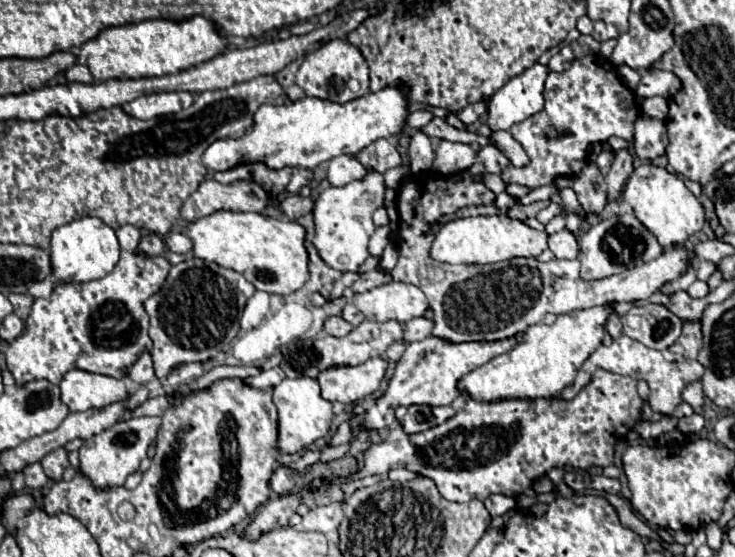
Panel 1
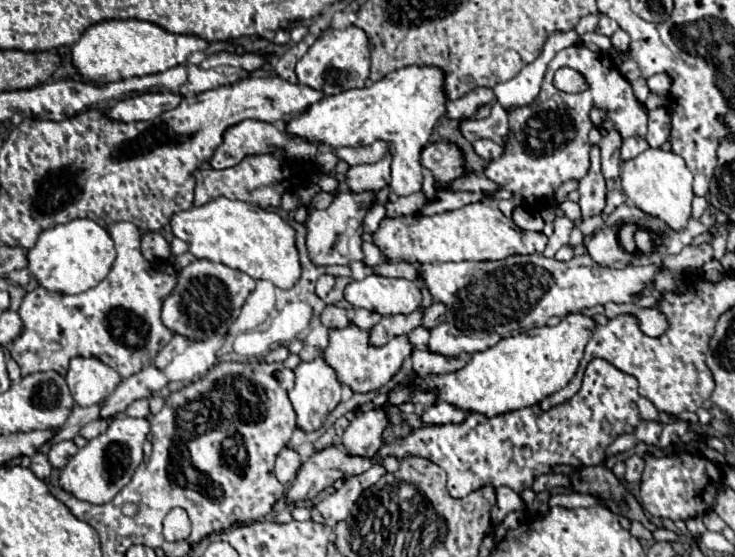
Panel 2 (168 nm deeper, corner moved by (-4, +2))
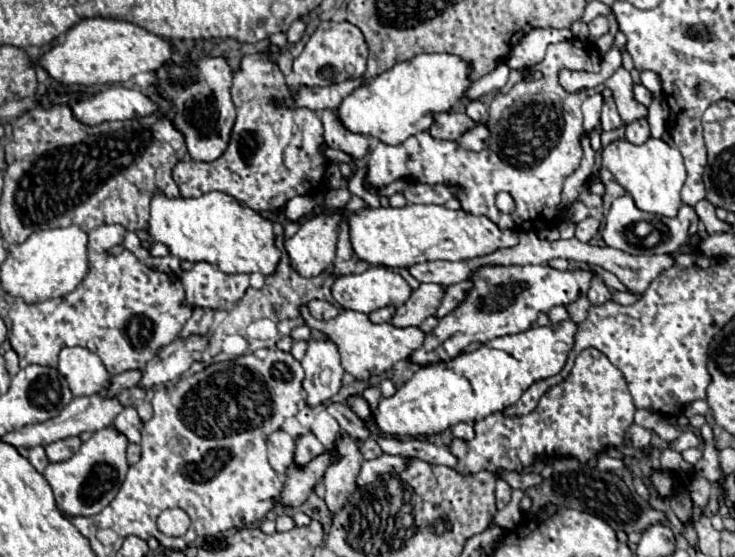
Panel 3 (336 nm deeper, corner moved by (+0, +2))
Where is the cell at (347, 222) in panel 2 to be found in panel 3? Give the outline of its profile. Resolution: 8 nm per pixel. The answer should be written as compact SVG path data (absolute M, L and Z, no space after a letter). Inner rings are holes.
M338 211L318 213L302 223L294 237L286 239L284 247L298 273L304 277L316 277L332 265L336 257L340 219Z

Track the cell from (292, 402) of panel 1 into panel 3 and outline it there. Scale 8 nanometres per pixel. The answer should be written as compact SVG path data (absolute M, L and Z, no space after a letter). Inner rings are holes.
M312 339L300 363L306 373L302 381L302 389L306 393L306 405L318 407L328 403L330 397L338 393L344 375L336 345L332 341Z

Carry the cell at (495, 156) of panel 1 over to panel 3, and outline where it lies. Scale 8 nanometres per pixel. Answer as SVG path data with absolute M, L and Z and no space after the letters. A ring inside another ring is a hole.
M476 125L474 129L466 131L460 141L458 141L464 149L470 149L470 151L482 151L490 145L490 133L486 129L486 125Z

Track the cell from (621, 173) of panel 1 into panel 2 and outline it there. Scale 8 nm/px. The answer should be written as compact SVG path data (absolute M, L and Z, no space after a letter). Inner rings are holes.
M628 137L628 139L624 139L620 159L622 159L622 161L632 159L632 157L640 155L640 153L646 151L646 149L648 149L648 141L646 141L644 137Z

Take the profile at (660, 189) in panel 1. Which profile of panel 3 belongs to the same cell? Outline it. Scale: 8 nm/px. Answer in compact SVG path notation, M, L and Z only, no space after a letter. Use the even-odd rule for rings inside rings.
M648 139L644 145L630 145L628 141L614 141L610 143L604 153L604 167L614 175L614 179L624 187L626 193L632 195L638 209L676 217L678 209L684 205L680 191L686 183L686 167L680 151L676 147L666 145L662 139Z

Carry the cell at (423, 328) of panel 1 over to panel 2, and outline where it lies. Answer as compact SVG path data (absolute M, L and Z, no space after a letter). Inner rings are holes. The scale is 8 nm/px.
M432 301L432 305L426 309L424 313L424 321L422 321L422 327L426 329L434 329L436 325L440 325L444 321L444 313L446 313L446 307L438 301Z

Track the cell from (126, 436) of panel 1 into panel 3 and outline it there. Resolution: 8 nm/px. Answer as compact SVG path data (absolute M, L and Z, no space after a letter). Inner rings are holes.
M104 427L96 431L86 443L82 443L80 451L74 453L74 457L62 463L50 463L44 471L44 477L54 491L60 511L68 517L72 515L88 517L100 513L116 497L126 477L128 471L126 449L128 449L126 435L114 427Z

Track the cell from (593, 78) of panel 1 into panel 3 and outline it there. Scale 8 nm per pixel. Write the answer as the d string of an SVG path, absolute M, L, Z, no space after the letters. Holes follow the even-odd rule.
M570 39L570 41L562 41L562 43L554 43L548 47L546 57L542 61L542 65L538 65L538 69L542 71L542 79L538 81L520 81L516 83L506 95L498 93L490 105L490 119L488 119L488 129L490 129L490 145L488 149L476 153L476 151L468 151L462 145L458 145L456 141L440 141L434 139L430 133L418 133L410 139L406 139L402 145L386 145L386 143L378 143L368 159L368 173L364 177L364 187L370 193L376 193L380 187L390 185L396 179L408 179L408 181L418 181L418 183L450 183L450 185L460 185L462 193L458 195L462 209L474 215L486 215L488 219L492 219L500 229L514 229L514 231L540 231L540 229L548 229L548 227L556 227L558 225L558 211L556 207L560 205L560 193L562 193L562 185L564 179L568 175L572 175L578 167L580 167L580 159L582 159L582 145L580 145L580 137L582 137L582 111L580 105L586 97L600 93L604 89L614 91L614 101L618 107L618 113L622 115L622 123L628 125L632 121L644 119L648 109L644 105L640 105L634 99L632 93L632 77L630 73L620 67L610 79L606 79L606 83L598 85L596 89L590 91L580 91L580 93L566 93L560 85L558 85L558 71L560 69L576 69L576 71L592 71L598 73L600 71L600 53L598 49L590 43L590 41L580 41L580 39ZM500 191L508 191L512 195L512 199L516 201L516 209L510 215L504 215L496 209L494 199L496 193Z

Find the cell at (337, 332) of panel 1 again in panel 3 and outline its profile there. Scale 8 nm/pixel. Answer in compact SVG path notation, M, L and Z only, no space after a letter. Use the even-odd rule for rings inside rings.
M314 299L314 301L308 303L308 309L310 309L310 315L314 319L334 319L338 315L338 309L332 303L328 303L328 301Z

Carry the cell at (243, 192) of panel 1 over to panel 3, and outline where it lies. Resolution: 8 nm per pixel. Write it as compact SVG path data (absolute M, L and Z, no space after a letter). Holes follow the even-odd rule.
M260 53L242 57L230 91L238 117L228 149L218 161L180 161L174 167L172 175L182 197L202 197L210 191L222 191L262 213L280 209L294 195L306 195L318 187L328 167L328 159L318 149L324 143L322 123L310 109L286 109L278 105L290 93L278 65Z

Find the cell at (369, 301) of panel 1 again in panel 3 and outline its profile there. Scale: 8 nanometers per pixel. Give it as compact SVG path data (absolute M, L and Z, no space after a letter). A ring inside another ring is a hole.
M370 267L368 271L364 271L360 275L344 275L344 277L338 277L332 285L334 299L344 309L352 309L352 311L360 311L360 313L372 313L382 307L404 305L410 299L410 293L412 293L410 285L398 273L392 273L388 267Z

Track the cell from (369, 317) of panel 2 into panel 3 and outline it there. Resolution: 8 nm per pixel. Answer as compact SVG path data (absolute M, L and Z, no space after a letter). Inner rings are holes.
M384 307L384 309L376 309L376 311L368 313L372 323L386 323L386 321L390 321L392 315L394 315L394 307Z

